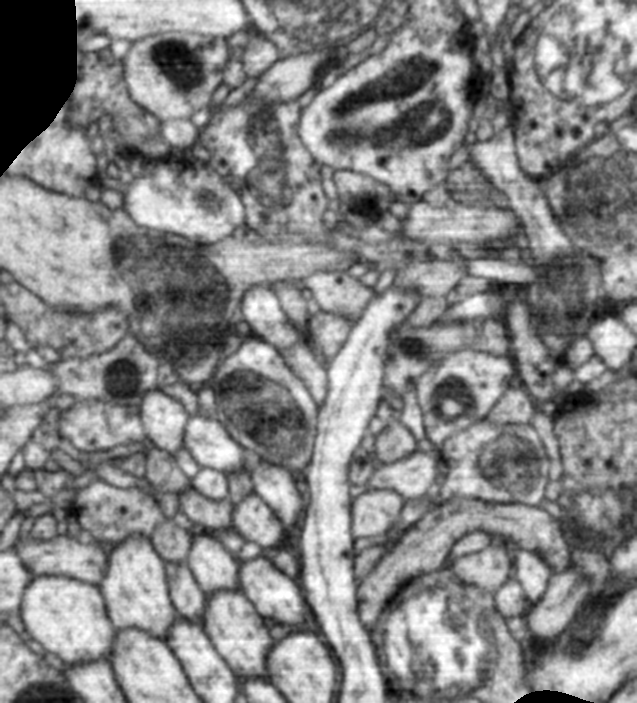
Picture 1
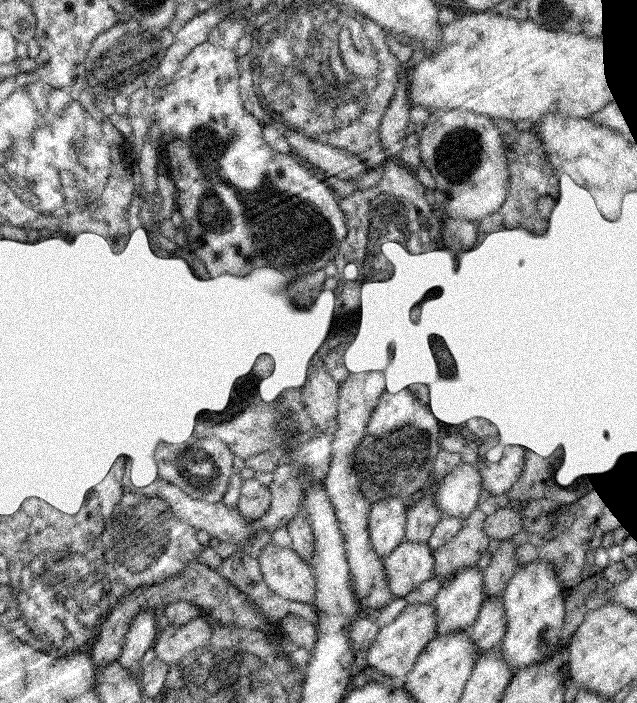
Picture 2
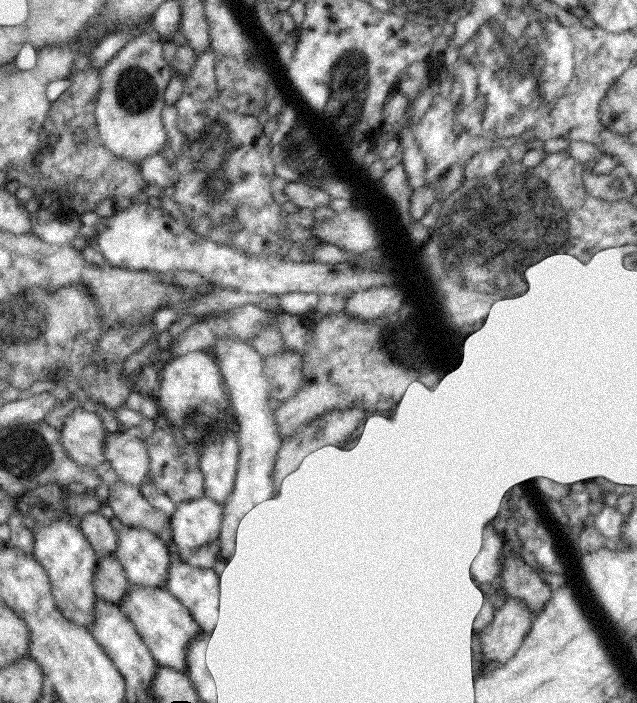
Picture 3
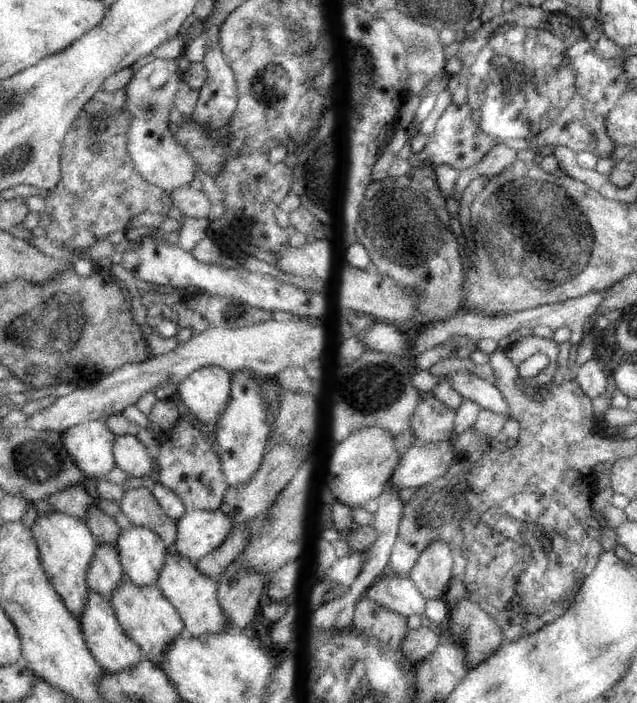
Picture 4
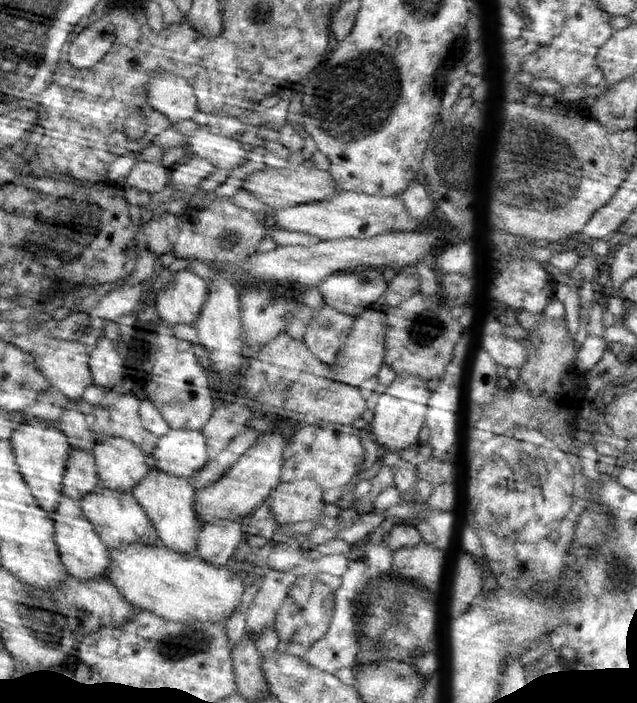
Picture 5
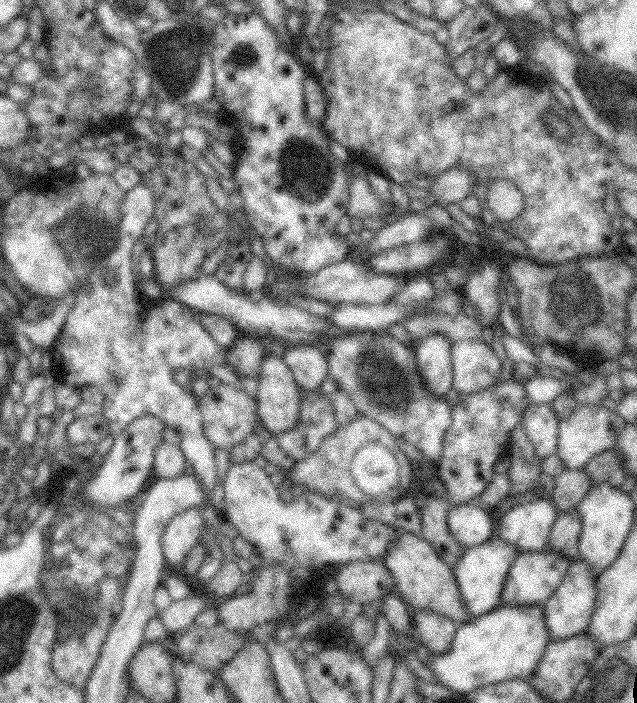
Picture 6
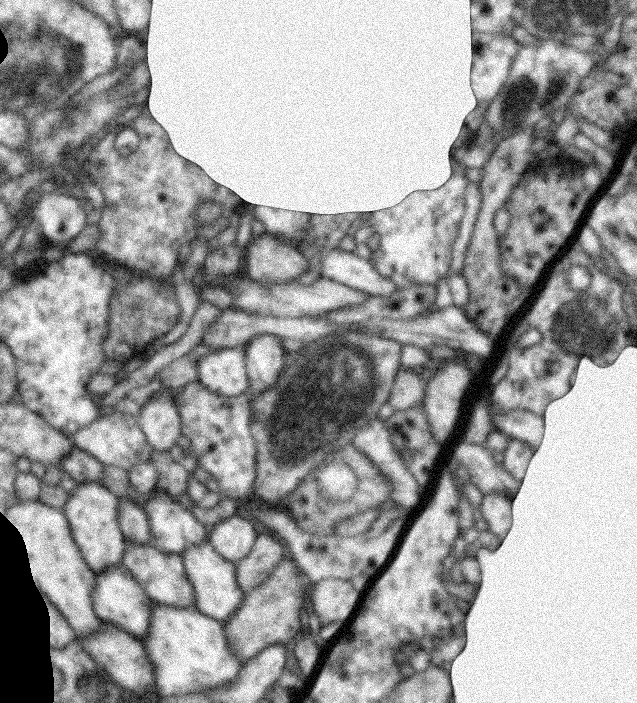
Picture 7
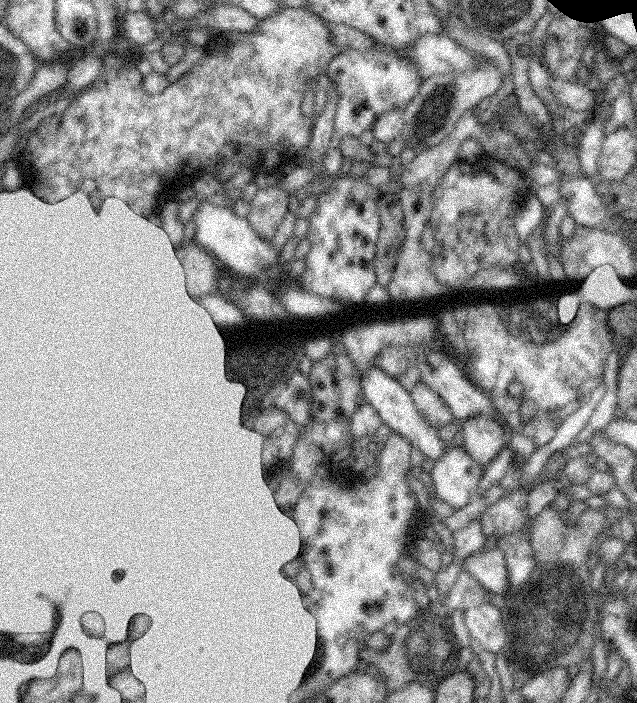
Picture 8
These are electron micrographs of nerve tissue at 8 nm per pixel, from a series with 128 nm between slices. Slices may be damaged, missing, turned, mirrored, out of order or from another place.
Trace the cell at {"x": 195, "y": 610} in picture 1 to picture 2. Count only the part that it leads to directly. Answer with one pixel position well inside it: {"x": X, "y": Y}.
{"x": 487, "y": 632}

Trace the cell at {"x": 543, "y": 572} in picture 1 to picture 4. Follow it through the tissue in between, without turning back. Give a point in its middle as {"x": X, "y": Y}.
{"x": 432, "y": 574}

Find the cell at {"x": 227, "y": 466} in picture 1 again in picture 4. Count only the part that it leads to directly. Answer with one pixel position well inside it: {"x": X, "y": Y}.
{"x": 132, "y": 456}

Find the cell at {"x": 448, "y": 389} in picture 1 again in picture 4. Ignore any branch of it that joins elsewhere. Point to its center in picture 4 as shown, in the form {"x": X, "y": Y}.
{"x": 361, "y": 466}

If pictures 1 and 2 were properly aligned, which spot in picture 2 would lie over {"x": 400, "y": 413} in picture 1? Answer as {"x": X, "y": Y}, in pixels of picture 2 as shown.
{"x": 250, "y": 468}

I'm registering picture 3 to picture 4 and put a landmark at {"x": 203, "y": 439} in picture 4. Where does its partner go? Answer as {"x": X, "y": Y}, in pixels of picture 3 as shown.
{"x": 183, "y": 424}

